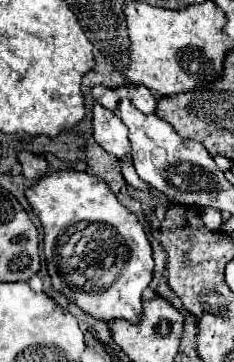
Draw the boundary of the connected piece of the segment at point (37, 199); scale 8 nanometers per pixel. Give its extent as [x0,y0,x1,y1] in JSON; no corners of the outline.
[26,170,154,322]

